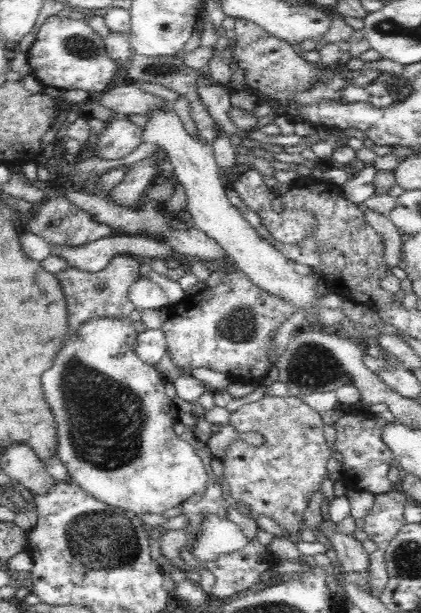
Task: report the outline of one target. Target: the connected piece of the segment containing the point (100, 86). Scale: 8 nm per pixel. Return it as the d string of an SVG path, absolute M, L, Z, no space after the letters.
M50 16L40 24L32 48L28 48L28 66L44 86L64 88L65 91L83 90L87 93L104 92L110 88L118 69L110 59L105 40L86 20Z

